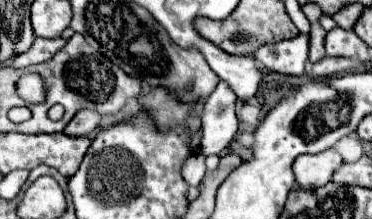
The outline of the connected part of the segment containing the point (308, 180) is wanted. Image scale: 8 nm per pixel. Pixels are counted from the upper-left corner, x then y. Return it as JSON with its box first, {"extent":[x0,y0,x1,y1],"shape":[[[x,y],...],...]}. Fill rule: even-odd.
{"extent":[293,148,341,190],"shape":[[[329,148],[321,154],[305,154],[299,156],[293,164],[293,172],[297,178],[297,184],[305,190],[313,190],[319,186],[325,186],[333,172],[341,166],[341,156],[335,148]]]}

